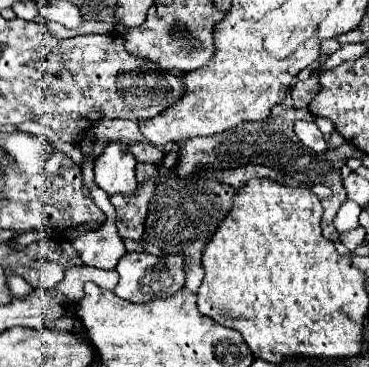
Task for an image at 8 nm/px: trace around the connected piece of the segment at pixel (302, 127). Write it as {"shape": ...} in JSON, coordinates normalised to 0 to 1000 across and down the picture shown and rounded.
{"shape":[[[805,327],[805,332],[799,332],[799,365],[810,371],[810,381],[816,381],[832,403],[843,403],[843,409],[854,409],[854,414],[881,414],[881,409],[886,409],[886,392],[881,392],[881,381],[875,381],[875,365],[870,365],[870,354],[859,349],[854,332],[816,332],[816,327]]]}

